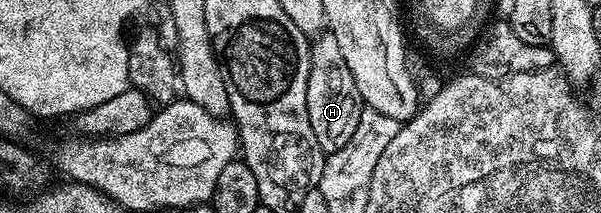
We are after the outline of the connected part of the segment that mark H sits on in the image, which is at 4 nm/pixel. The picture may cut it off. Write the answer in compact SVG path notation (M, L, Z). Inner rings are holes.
M330 31L318 34L311 41L307 106L313 135L317 135L317 143L325 155L345 147L345 143L352 138L365 108L361 95L357 91L357 83L353 80L353 71L349 71L349 63L345 63L345 55L341 55L341 47Z

